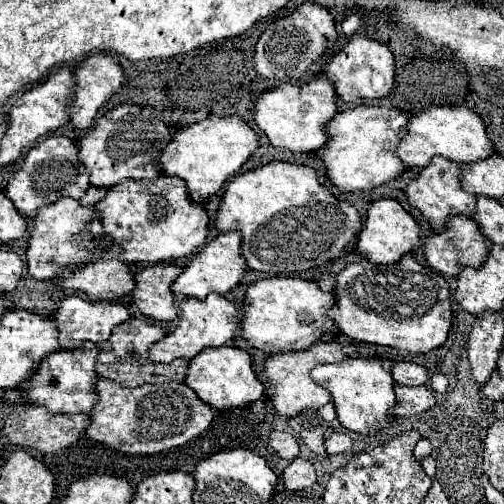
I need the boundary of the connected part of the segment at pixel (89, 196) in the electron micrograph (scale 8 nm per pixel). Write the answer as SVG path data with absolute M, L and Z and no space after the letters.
M91 185L79 203L83 203L83 205L99 203L99 201L103 199L103 195L105 195L105 193L107 193L107 187L95 187L95 185Z

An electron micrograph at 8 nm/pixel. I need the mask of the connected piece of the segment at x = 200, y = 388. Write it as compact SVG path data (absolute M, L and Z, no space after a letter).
M215 347L203 349L189 363L189 373L185 383L197 391L199 399L211 407L239 407L257 401L265 393L265 385L259 381L253 369L253 357L239 347Z

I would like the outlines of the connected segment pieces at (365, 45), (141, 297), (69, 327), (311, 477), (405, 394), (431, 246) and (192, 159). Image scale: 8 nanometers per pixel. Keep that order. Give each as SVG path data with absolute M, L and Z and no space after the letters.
M355 35L323 69L343 101L387 97L395 81L395 57L387 45Z
M173 263L149 265L135 273L137 287L133 291L133 297L143 315L157 321L173 321L177 317L171 285L179 273L183 273L183 267Z
M69 295L63 299L59 311L55 313L55 321L59 325L59 345L61 349L75 349L79 345L83 345L85 341L93 341L95 345L99 345L101 341L105 341L109 337L109 333L113 331L113 327L117 327L119 323L125 323L129 319L129 307L121 305L121 303L111 303L111 301L87 301L81 299L79 295Z
M295 459L289 467L283 471L283 483L287 489L297 491L303 487L311 487L315 483L315 467L311 461Z
M395 385L395 393L397 393L397 403L389 411L393 417L411 417L435 405L435 395L425 385L419 385L419 387Z
M451 217L447 221L447 231L437 233L433 237L427 237L429 241L425 241L425 259L427 263L437 269L439 273L445 275L457 275L461 267L471 265L471 267L483 267L483 263L487 261L487 255L491 251L491 241L483 235L481 227L471 219L471 217Z
M239 115L211 117L177 131L175 139L161 151L159 163L167 175L181 177L187 183L193 201L201 203L209 195L217 193L225 181L229 181L239 167L257 151L259 135Z

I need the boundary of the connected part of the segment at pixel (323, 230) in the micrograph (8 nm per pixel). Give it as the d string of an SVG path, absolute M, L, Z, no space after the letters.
M273 161L263 167L237 175L227 185L227 191L219 203L215 227L221 231L239 229L243 233L241 249L249 269L263 271L269 275L279 273L291 277L297 271L307 271L311 267L319 267L339 259L343 251L355 245L359 235L357 227L361 227L361 217L353 205L335 199L335 195L323 183L319 183L319 173L311 165Z

